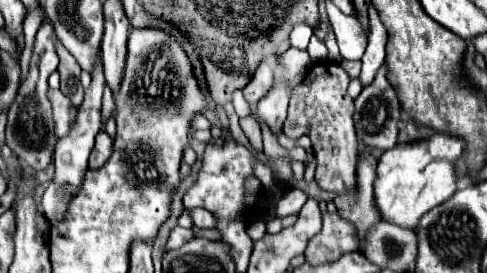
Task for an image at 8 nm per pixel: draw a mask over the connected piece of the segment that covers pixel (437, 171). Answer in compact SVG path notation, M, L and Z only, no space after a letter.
M433 133L427 139L413 143L397 143L385 151L377 167L375 199L383 221L415 229L421 215L453 195L455 185L455 163L463 157L465 141L449 133Z

